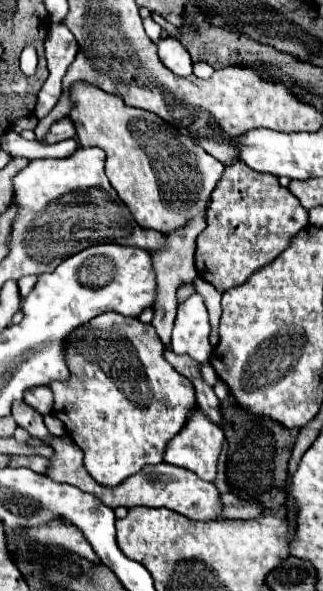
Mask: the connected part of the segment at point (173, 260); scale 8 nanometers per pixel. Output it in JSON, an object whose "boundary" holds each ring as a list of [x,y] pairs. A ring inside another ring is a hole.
{"boundary":[[[200,215],[196,219],[192,219],[186,227],[172,231],[170,235],[166,235],[166,247],[156,251],[152,255],[154,259],[154,269],[156,269],[156,281],[158,281],[158,297],[154,303],[154,319],[152,325],[160,337],[160,341],[168,347],[170,345],[170,333],[172,333],[172,325],[176,319],[176,291],[182,283],[186,281],[194,281],[196,267],[194,267],[194,251],[196,251],[196,237],[200,235],[200,231],[206,227],[206,215]]]}

